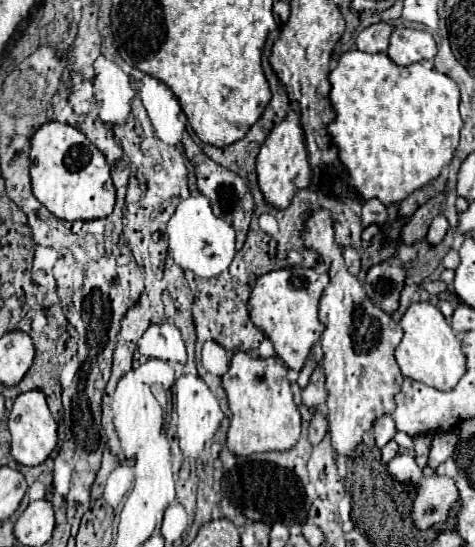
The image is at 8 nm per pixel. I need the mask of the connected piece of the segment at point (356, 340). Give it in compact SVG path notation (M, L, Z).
M317 210L307 220L305 244L307 244L307 248L315 250L323 258L331 260L331 264L329 264L331 284L325 288L325 292L321 296L321 302L319 302L319 320L325 324L325 332L321 336L321 346L323 346L323 352L325 352L325 356L321 360L321 368L327 376L327 390L329 390L329 396L327 396L329 416L327 416L327 420L329 420L331 446L333 446L335 458L339 458L339 456L357 458L355 450L361 444L363 434L371 430L373 420L377 416L391 414L395 410L395 394L401 390L403 376L401 376L401 370L395 362L393 350L401 342L403 330L395 320L391 320L389 314L385 314L381 308L377 308L371 300L367 304L367 294L363 290L363 286L359 284L359 280L355 276L351 276L347 272L347 266L345 266L343 256L341 256L341 248L333 240L333 226L331 226L331 216L329 216L327 210Z

